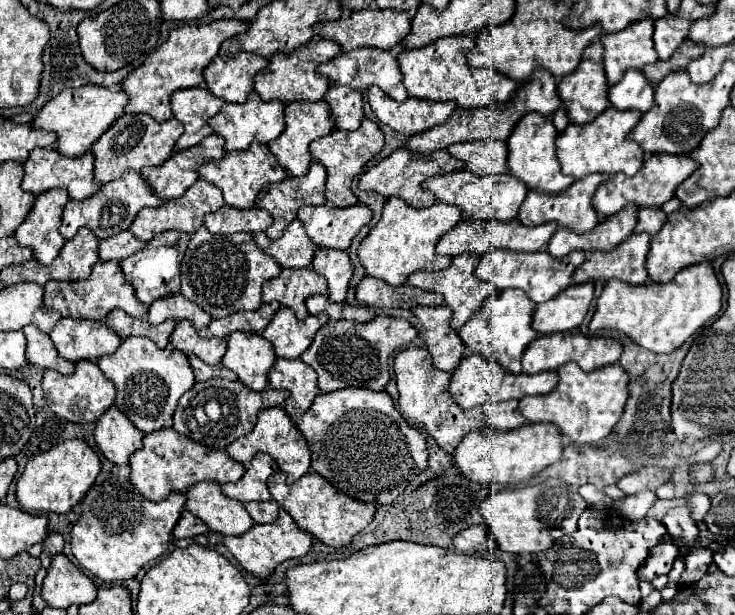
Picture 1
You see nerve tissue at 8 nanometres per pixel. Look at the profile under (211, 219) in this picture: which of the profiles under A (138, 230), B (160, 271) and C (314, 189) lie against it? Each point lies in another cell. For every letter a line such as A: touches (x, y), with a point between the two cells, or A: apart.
A: touches (211, 212)
B: apart
C: touches (267, 212)

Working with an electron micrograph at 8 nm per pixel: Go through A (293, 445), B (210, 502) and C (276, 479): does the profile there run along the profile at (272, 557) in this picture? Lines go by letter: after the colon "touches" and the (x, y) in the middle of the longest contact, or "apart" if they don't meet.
A: apart
B: touches (240, 534)
C: touches (297, 524)

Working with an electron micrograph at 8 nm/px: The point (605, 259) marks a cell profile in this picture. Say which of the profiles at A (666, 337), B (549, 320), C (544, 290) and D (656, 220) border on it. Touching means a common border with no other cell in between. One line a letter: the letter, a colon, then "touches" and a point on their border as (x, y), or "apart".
A: touches (626, 282)
B: touches (582, 282)
C: touches (577, 267)
D: touches (643, 233)

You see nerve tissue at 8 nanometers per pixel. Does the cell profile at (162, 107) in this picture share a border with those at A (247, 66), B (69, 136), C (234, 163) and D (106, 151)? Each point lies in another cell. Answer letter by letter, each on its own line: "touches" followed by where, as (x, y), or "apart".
A: touches (206, 66)
B: touches (127, 101)
C: apart
D: touches (149, 116)

